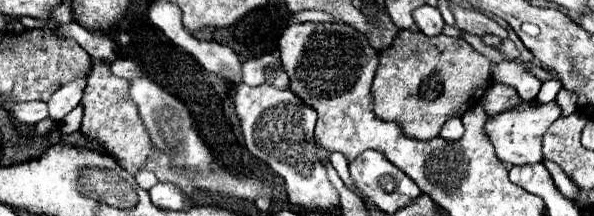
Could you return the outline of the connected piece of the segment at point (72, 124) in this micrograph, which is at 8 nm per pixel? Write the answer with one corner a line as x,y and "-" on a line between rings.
78,105
78,107
74,107
74,109
64,117
60,131
62,131
62,133
72,133
72,131
76,131
76,129
80,127
80,119
82,119
82,107

